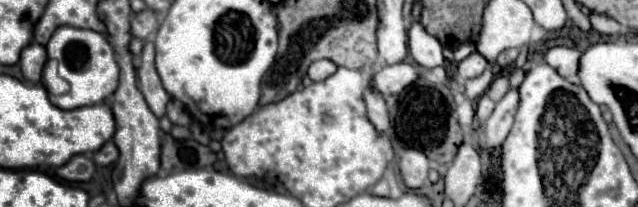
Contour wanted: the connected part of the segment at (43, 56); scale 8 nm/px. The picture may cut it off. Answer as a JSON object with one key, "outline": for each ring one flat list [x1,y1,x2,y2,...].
{"outline":[[30,42,22,54,20,54,20,68,22,68,22,74,28,82,40,82,42,80,42,68,48,60,48,54,46,54,46,46,38,44,38,42]]}

